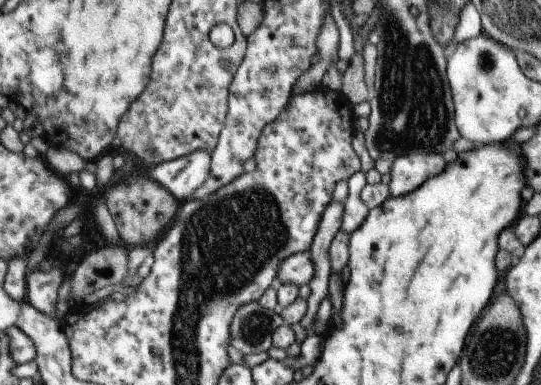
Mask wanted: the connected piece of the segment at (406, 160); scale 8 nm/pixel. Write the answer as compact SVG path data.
M439 152L398 156L390 166L389 196L400 198L409 194L428 178L440 174L444 168L445 162Z

